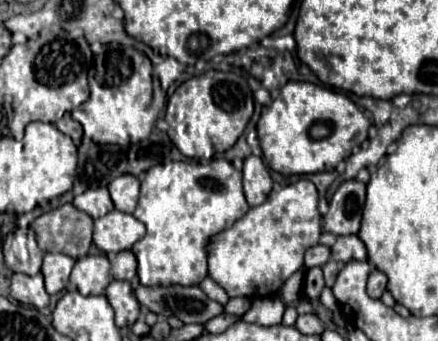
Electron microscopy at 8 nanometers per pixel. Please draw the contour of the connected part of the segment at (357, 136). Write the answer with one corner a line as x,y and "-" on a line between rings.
287,82
257,122
257,136
269,168
281,174
335,170
355,146
367,140
371,122
345,94
311,82

